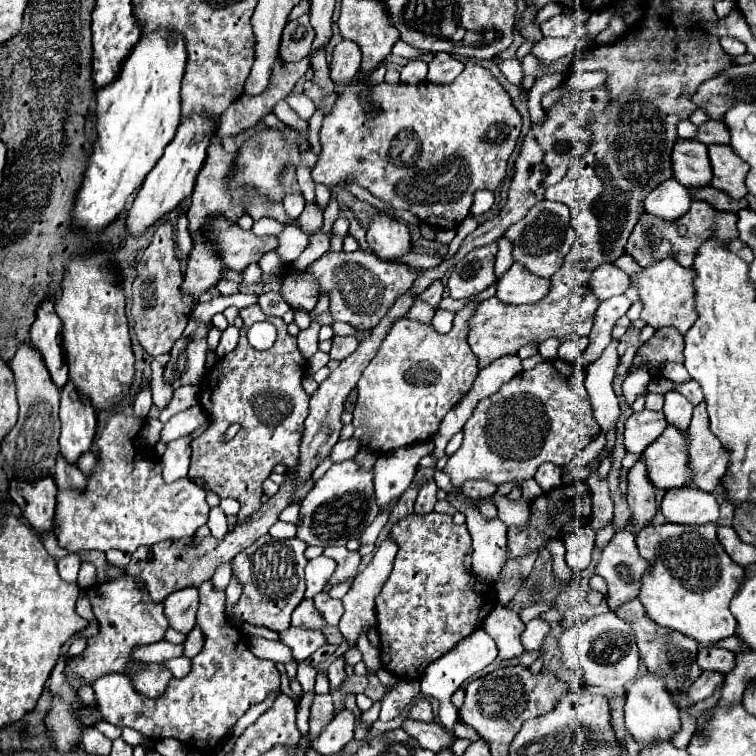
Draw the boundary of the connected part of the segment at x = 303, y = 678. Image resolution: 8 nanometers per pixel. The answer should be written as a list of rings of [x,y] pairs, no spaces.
[[[306,662],[298,664],[296,678],[303,688],[303,694],[305,694],[305,692],[314,691],[316,675],[316,669],[310,664]]]

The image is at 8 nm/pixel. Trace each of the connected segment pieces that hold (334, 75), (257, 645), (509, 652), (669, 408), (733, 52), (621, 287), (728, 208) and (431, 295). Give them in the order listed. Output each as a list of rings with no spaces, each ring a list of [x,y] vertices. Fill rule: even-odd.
[[[341,40],[333,50],[333,60],[329,64],[331,80],[333,82],[351,82],[361,66],[361,52],[357,50],[355,42]]]
[[[251,638],[249,642],[253,654],[261,660],[271,660],[275,664],[289,664],[293,662],[293,654],[289,652],[289,646],[285,646],[279,640],[265,640],[265,638]]]
[[[499,604],[489,612],[489,616],[483,622],[483,630],[497,642],[501,660],[515,658],[525,652],[519,640],[523,628],[525,628],[523,624],[513,626],[513,612],[505,610],[505,606]]]
[[[677,388],[665,392],[663,396],[665,396],[663,414],[665,414],[667,422],[675,424],[681,430],[687,430],[687,426],[691,422],[691,414],[693,414],[693,404],[683,394],[679,394]]]
[[[723,36],[723,38],[719,38],[719,44],[721,44],[721,48],[723,48],[729,56],[737,56],[737,54],[745,54],[745,52],[747,52],[747,50],[745,50],[745,44],[739,42],[739,40],[733,38],[733,36]]]
[[[605,264],[605,266],[597,266],[597,270],[593,270],[589,286],[593,290],[593,296],[599,302],[603,302],[611,296],[623,294],[629,286],[629,276],[621,270],[617,270],[615,266]]]
[[[699,186],[699,188],[689,188],[691,198],[695,200],[705,200],[711,206],[715,206],[717,210],[725,210],[725,212],[739,212],[743,208],[747,208],[747,200],[733,200],[729,194],[725,194],[723,190],[717,190],[713,186]]]
[[[433,282],[433,286],[429,286],[429,290],[425,290],[425,294],[419,296],[423,302],[427,302],[435,312],[439,310],[439,302],[443,300],[443,284],[441,282]]]

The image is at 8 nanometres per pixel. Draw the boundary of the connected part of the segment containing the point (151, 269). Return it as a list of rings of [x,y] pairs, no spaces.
[[[161,224],[153,236],[151,246],[143,252],[139,264],[137,264],[137,278],[133,282],[133,306],[131,316],[135,322],[135,334],[141,346],[151,356],[169,354],[175,340],[183,334],[189,314],[193,308],[193,300],[181,294],[181,266],[175,254],[175,232],[171,224]]]

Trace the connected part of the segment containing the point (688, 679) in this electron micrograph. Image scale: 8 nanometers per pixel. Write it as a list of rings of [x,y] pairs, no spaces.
[[[633,598],[633,602],[625,602],[625,606],[619,606],[617,610],[613,610],[621,620],[629,622],[633,626],[633,634],[635,634],[635,642],[639,646],[641,652],[641,660],[647,666],[647,670],[651,672],[661,672],[665,676],[665,684],[667,690],[673,692],[677,688],[687,688],[693,680],[699,678],[701,668],[697,666],[695,658],[697,658],[697,648],[699,644],[693,642],[693,638],[683,636],[677,630],[669,630],[663,626],[657,626],[651,618],[647,618],[641,602],[637,598]]]

